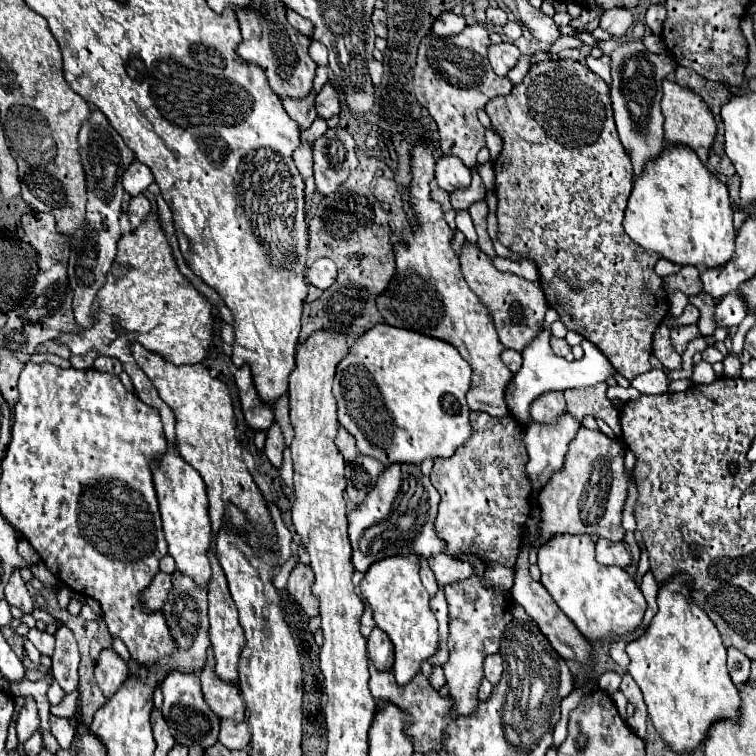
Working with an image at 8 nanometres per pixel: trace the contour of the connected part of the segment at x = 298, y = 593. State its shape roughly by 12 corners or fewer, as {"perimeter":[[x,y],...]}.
{"perimeter":[[298,563],[288,579],[288,593],[308,617],[320,613],[310,587],[310,565]]}

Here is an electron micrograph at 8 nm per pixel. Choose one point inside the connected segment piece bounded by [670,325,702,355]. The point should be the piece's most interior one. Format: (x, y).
(679, 336)

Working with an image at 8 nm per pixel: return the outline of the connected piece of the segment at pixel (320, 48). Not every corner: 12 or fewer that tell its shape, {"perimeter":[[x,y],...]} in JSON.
{"perimeter":[[322,43],[310,45],[310,57],[316,65],[328,65],[328,51]]}

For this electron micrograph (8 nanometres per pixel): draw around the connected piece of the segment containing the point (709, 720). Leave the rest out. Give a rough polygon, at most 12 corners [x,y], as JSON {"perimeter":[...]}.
{"perimeter":[[686,575],[626,647],[662,739],[692,753],[736,719],[726,645]]}

